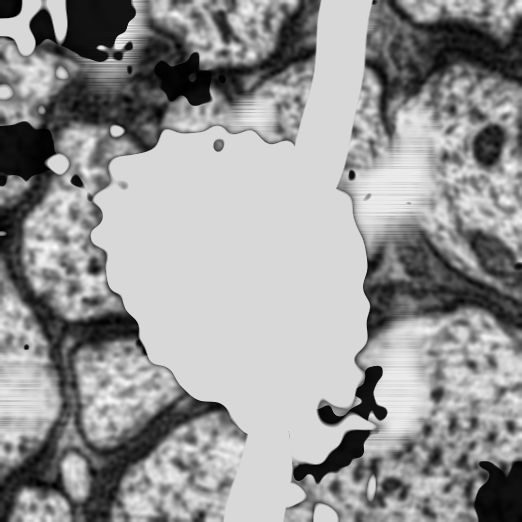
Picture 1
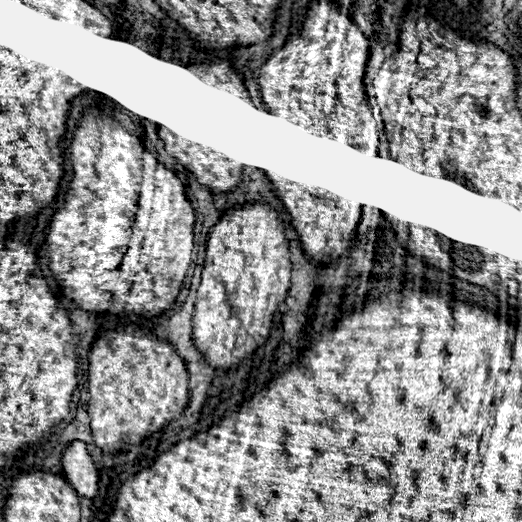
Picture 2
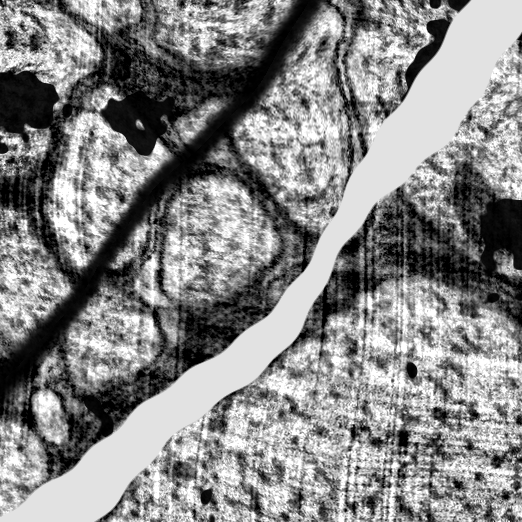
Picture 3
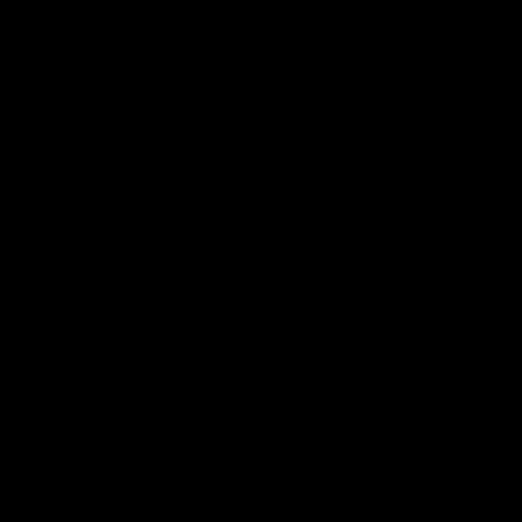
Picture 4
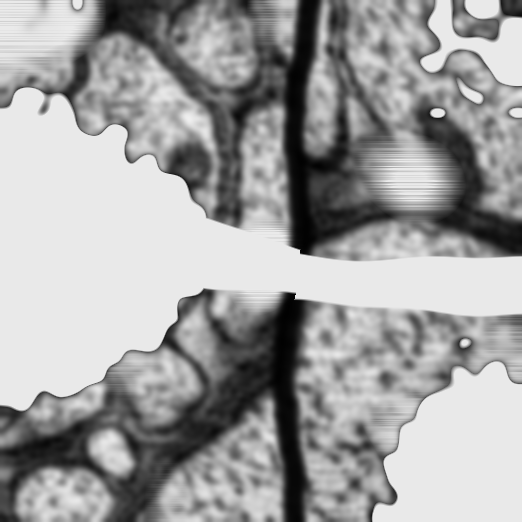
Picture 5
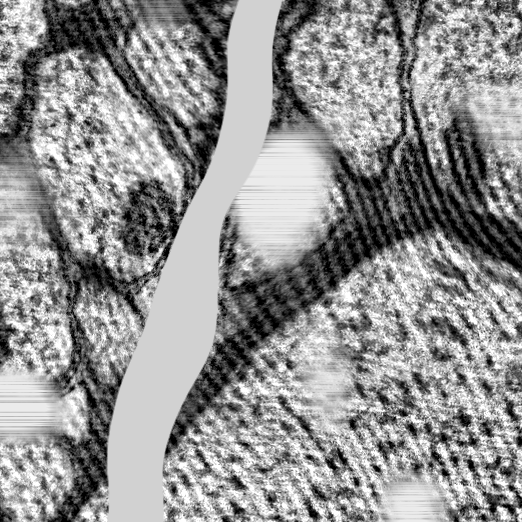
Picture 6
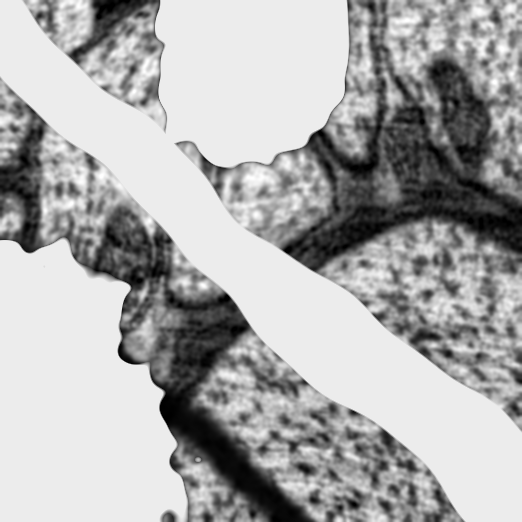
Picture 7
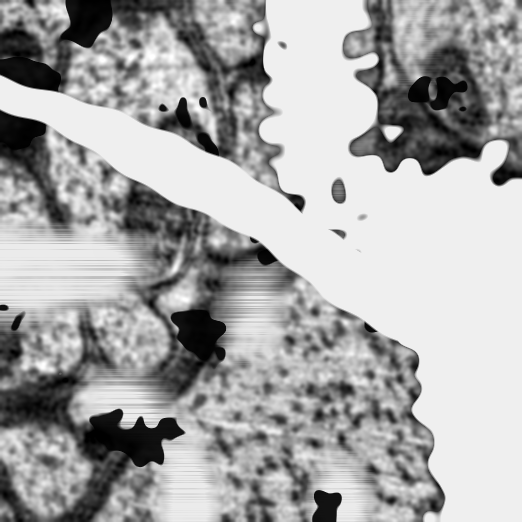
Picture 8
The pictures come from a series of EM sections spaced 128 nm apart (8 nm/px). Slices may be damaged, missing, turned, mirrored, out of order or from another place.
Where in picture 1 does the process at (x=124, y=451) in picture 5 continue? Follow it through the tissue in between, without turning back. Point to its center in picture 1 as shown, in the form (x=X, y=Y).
(x=76, y=477)

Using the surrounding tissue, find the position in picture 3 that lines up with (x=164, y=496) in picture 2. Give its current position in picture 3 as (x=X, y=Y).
(x=175, y=473)

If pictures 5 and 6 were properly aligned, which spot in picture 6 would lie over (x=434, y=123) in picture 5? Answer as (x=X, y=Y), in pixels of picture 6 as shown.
(x=461, y=144)

